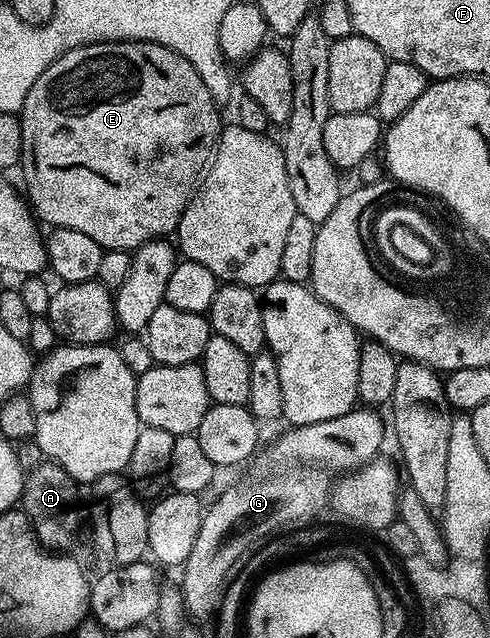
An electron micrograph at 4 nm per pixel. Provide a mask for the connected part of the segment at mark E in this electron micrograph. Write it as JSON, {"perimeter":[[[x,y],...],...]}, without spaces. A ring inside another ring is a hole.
{"perimeter":[[[100,41],[98,45],[77,47],[56,59],[41,75],[41,79],[37,79],[33,87],[29,87],[29,95],[25,95],[25,103],[18,114],[23,136],[21,170],[23,169],[23,177],[27,180],[26,200],[44,226],[56,229],[73,227],[73,231],[81,231],[84,235],[91,236],[105,251],[134,251],[145,243],[166,238],[178,230],[181,215],[194,197],[215,152],[221,132],[218,112],[220,110],[211,97],[209,87],[205,87],[201,75],[197,75],[195,68],[184,57],[177,55],[177,51],[169,51],[169,47],[161,47],[148,41]]]}

